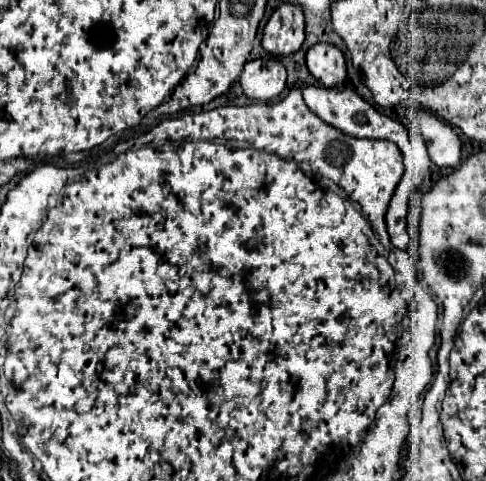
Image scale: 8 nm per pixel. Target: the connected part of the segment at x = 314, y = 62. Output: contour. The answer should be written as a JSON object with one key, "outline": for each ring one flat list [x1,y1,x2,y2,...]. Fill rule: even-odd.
{"outline":[[316,44,306,54,310,74,326,88,334,88,346,78,344,54,332,44]]}

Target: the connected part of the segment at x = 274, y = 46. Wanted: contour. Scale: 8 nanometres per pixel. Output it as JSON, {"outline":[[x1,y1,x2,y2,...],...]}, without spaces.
{"outline":[[294,4,278,6,264,26,262,46,272,56,288,56,304,44,304,16]]}

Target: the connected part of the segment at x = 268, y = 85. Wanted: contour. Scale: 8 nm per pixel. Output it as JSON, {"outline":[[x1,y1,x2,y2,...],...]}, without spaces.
{"outline":[[278,58,246,62,240,76,240,84,244,94,252,100,274,100,286,88,286,68]]}

